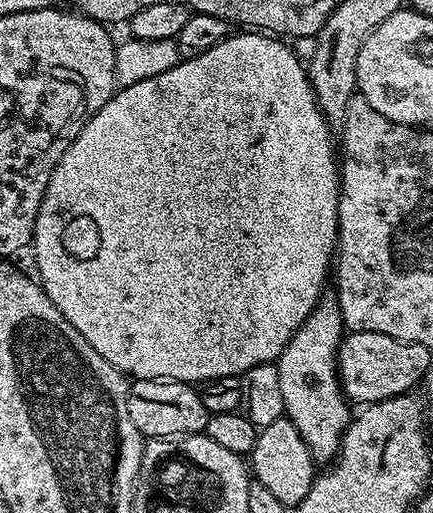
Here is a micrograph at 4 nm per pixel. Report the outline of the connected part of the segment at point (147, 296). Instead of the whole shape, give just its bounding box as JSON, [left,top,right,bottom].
[31,29,341,385]

